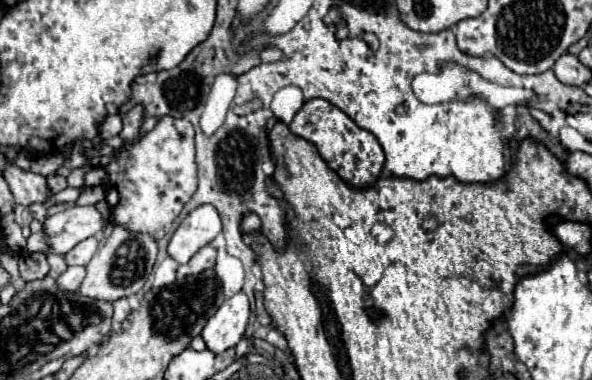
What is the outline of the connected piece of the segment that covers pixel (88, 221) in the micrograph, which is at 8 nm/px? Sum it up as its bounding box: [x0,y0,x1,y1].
[43,206,107,254]

